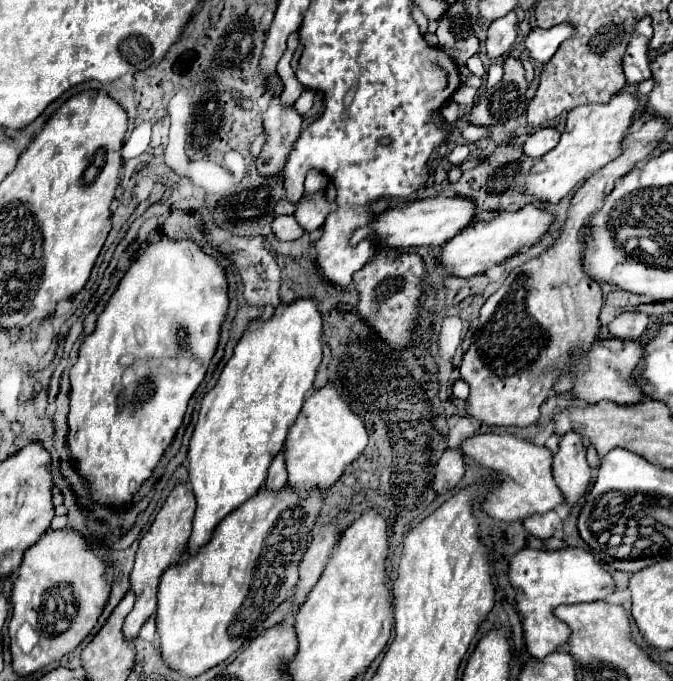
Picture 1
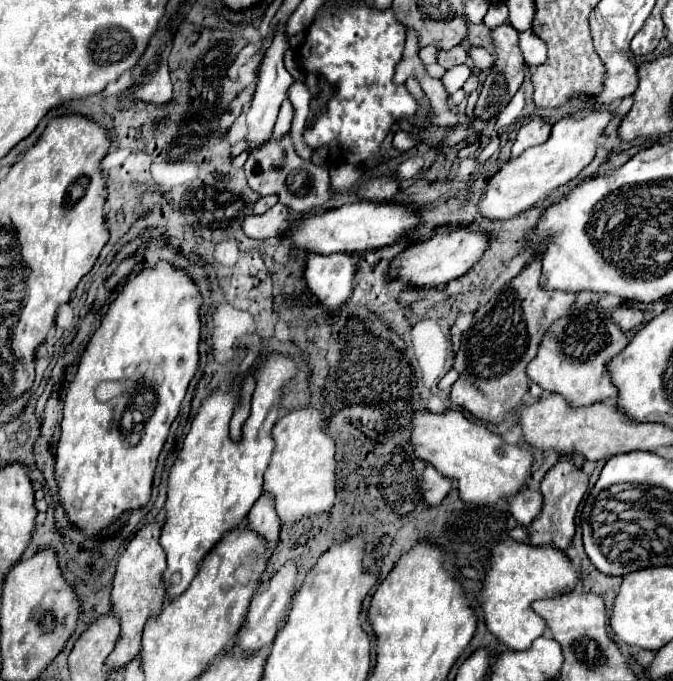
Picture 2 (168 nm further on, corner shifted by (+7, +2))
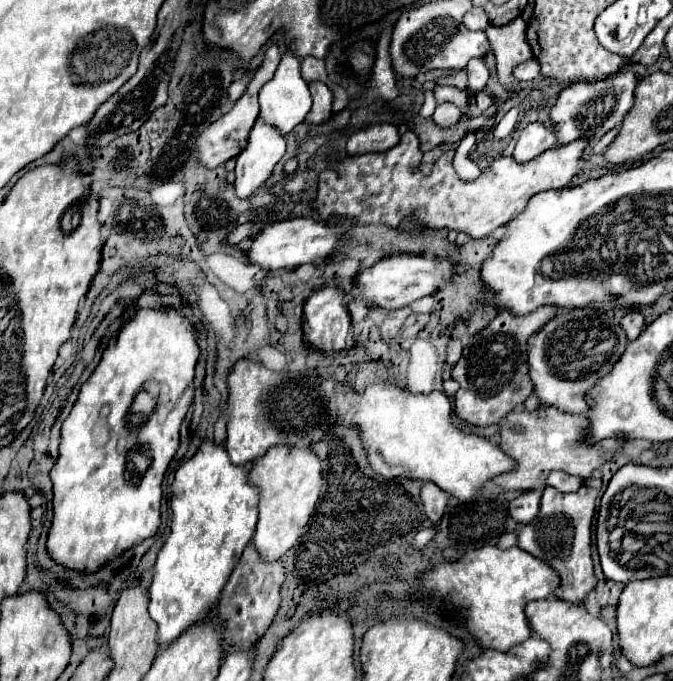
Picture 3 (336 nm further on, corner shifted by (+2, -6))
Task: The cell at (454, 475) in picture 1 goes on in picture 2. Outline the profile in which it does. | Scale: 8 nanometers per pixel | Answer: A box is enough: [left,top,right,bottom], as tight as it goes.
[422,466,452,506]

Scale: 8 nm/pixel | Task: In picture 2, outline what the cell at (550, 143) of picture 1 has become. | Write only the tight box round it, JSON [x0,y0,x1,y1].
[512,120,552,156]

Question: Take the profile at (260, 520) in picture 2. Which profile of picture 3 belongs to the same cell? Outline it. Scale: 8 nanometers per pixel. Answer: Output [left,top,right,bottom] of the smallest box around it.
[219,542,285,654]

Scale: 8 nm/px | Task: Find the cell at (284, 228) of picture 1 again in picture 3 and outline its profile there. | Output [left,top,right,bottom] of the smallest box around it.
[227,222,255,244]

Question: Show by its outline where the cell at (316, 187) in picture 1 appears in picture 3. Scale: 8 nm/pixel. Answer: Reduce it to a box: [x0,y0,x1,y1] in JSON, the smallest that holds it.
[259,50,312,135]

